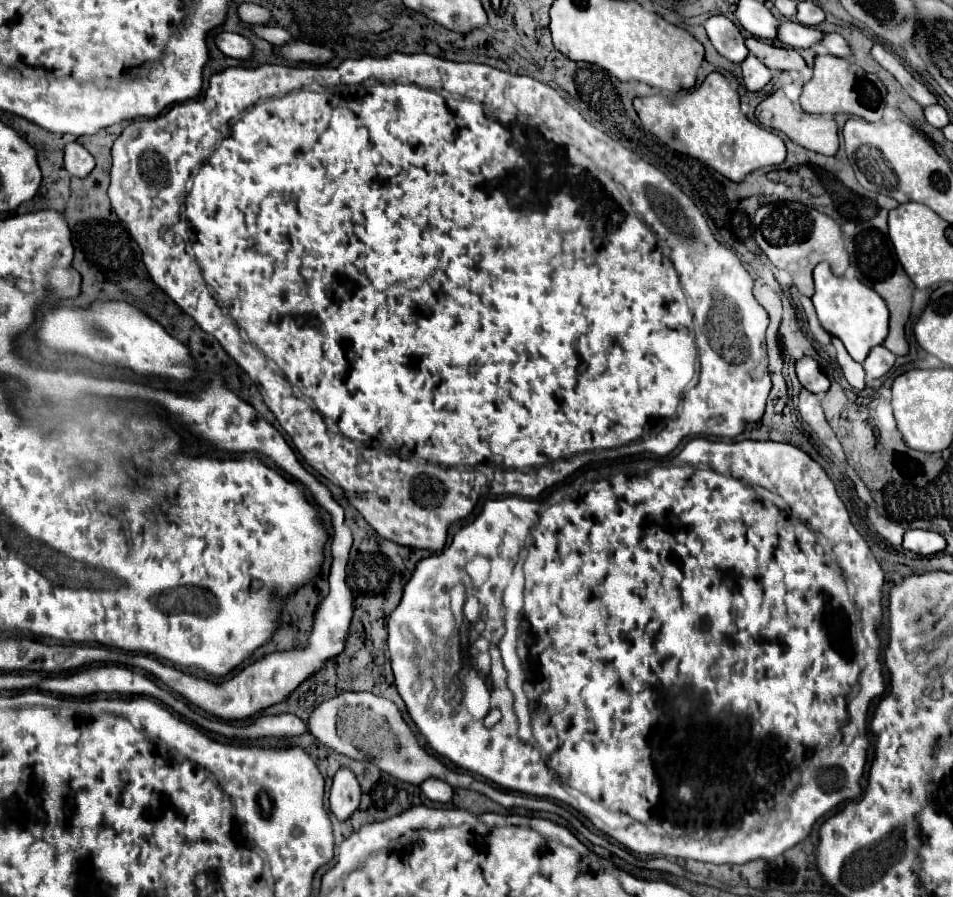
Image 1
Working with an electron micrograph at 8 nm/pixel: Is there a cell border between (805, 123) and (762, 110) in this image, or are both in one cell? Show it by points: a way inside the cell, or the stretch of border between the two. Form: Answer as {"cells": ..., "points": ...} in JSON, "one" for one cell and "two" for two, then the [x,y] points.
{"cells":"one","points":[[800,125],[781,112]]}

